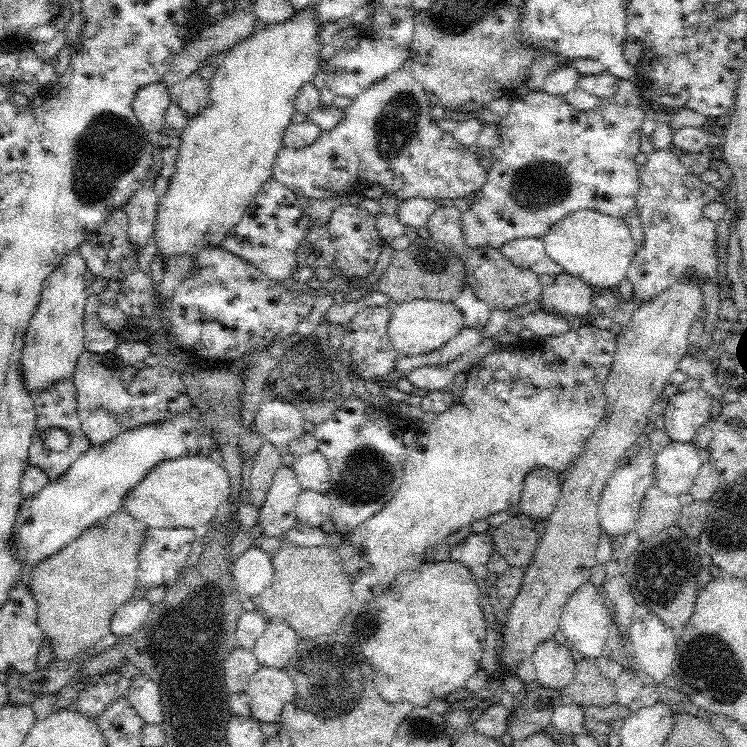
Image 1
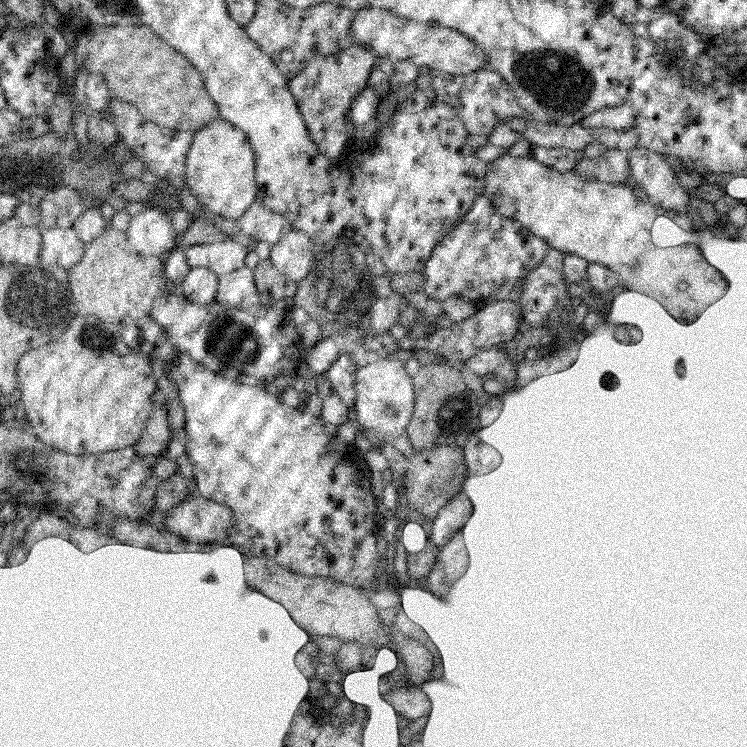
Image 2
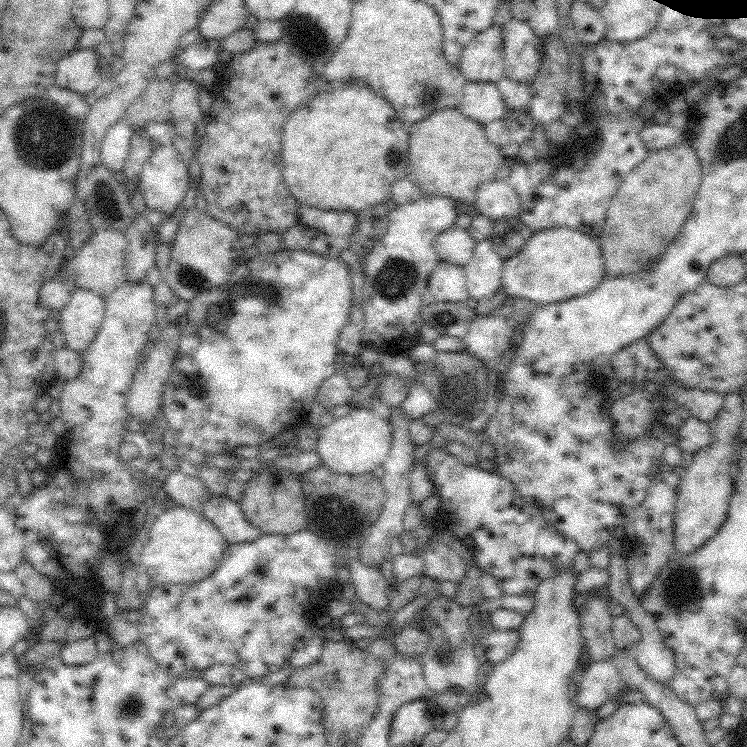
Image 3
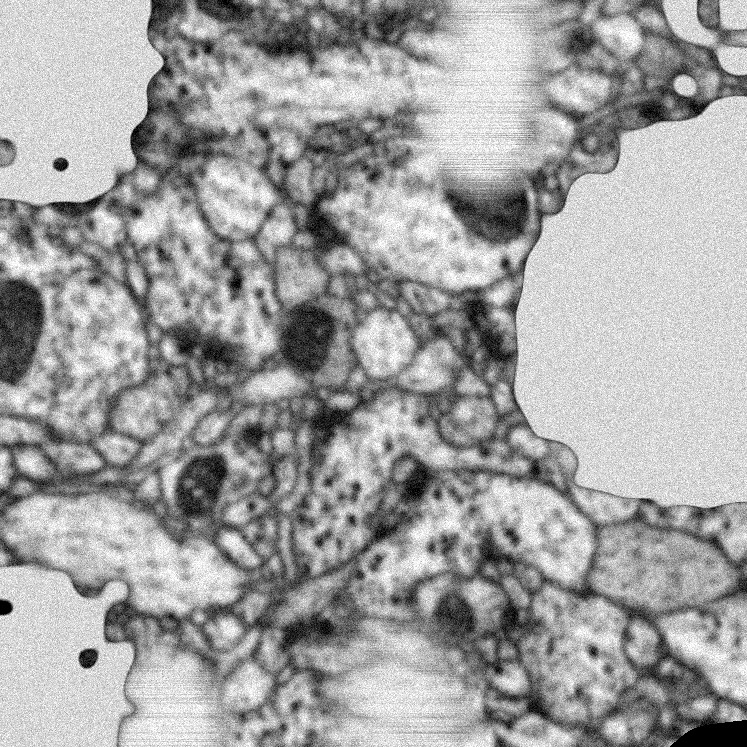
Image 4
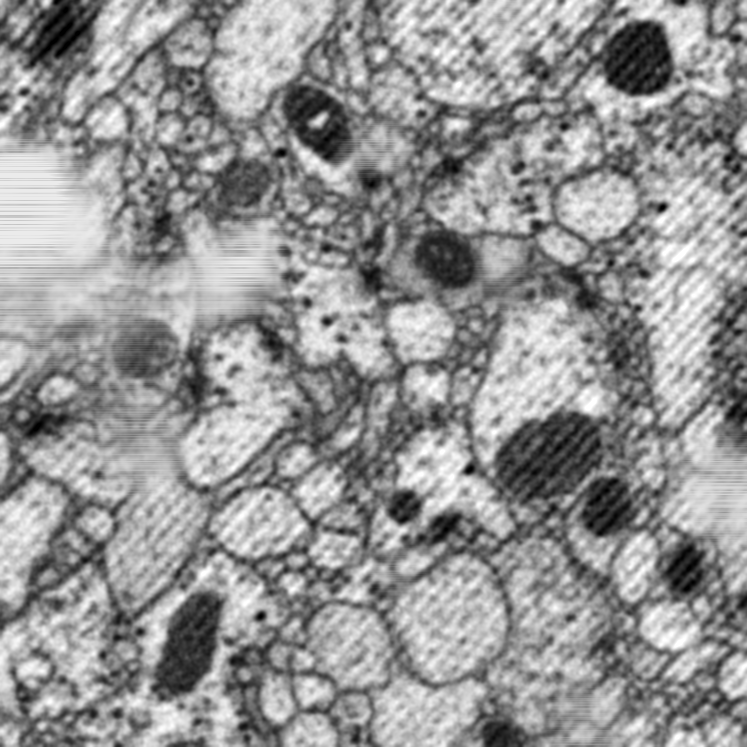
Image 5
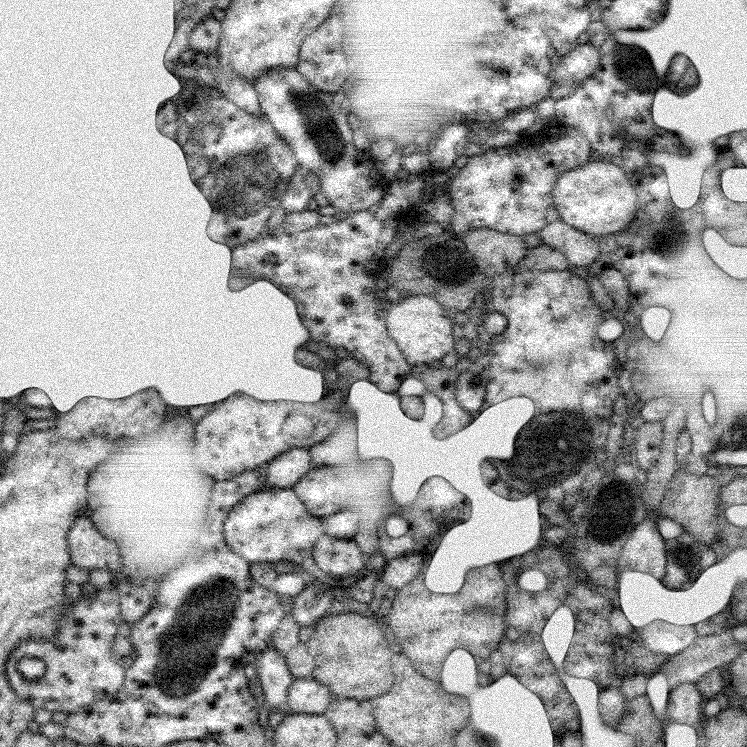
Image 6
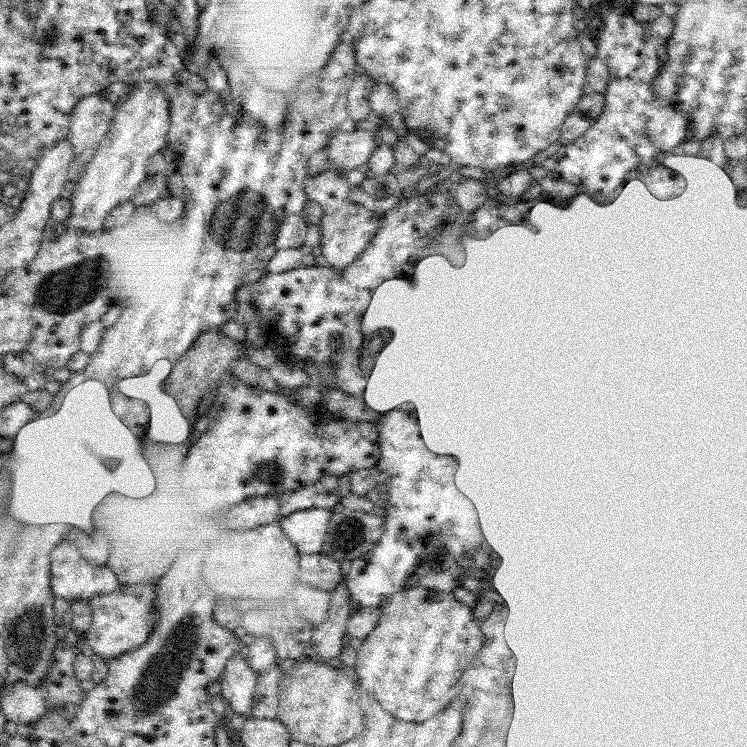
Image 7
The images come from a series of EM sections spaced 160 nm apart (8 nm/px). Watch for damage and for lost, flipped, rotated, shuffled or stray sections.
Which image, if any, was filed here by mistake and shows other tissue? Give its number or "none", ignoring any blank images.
none

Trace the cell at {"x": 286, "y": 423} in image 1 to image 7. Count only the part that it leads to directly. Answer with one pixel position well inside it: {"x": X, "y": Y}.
{"x": 259, "y": 511}

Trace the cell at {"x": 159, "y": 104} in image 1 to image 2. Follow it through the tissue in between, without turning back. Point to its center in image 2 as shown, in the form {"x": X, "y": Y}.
{"x": 622, "y": 116}

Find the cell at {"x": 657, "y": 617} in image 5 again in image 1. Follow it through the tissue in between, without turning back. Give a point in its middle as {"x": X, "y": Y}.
{"x": 655, "y": 647}

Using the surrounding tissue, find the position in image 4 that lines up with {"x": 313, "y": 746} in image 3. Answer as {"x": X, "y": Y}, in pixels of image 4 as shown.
{"x": 80, "y": 375}

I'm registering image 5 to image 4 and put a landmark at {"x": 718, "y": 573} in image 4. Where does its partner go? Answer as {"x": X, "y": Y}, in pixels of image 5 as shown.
{"x": 130, "y": 613}

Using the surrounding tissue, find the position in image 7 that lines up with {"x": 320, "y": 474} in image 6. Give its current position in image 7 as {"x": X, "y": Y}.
{"x": 298, "y": 512}

